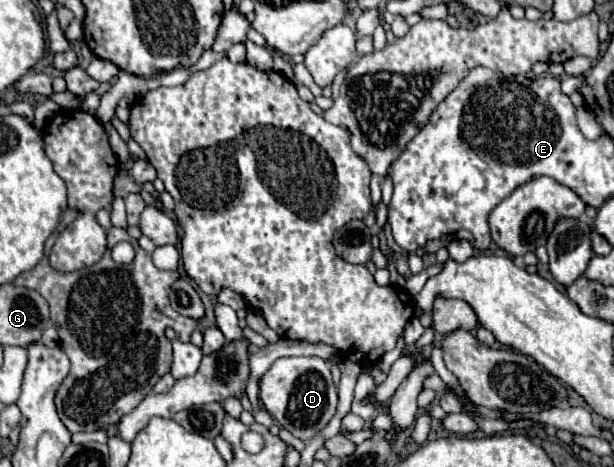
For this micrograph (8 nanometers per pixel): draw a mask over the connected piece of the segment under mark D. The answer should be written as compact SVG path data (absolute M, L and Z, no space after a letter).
M317 356L277 358L259 382L259 400L275 422L299 440L307 442L321 432L337 410L337 386L331 378L329 364Z

